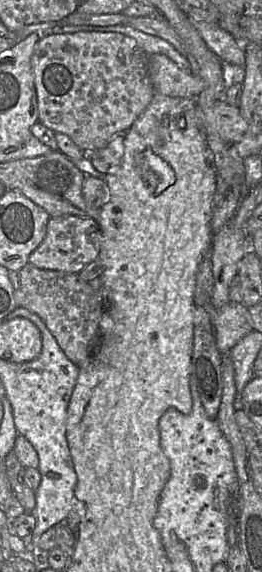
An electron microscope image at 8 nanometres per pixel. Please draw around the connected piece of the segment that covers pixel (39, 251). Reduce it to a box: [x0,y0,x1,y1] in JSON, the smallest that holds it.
[28,217,100,274]

